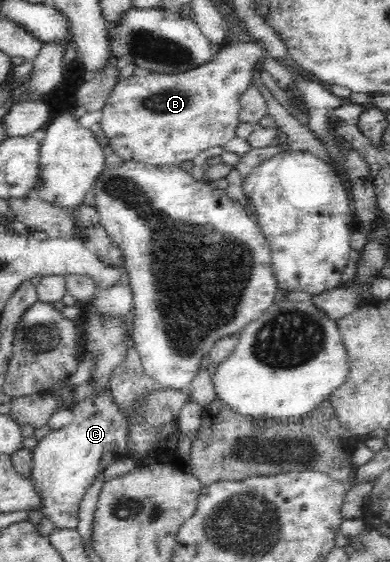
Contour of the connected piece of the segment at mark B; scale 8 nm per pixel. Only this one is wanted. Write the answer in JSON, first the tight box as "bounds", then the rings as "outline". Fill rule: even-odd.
{"bounds":[99,39,267,165],"outline":[[[255,39],[250,42],[241,42],[238,44],[225,43],[218,45],[217,48],[218,50],[211,61],[204,62],[203,65],[196,66],[193,69],[179,70],[175,73],[163,73],[162,71],[155,70],[138,72],[117,83],[115,89],[113,89],[113,93],[111,93],[111,96],[109,96],[109,99],[107,99],[105,105],[102,107],[103,115],[99,121],[101,131],[109,139],[107,143],[109,145],[109,152],[116,153],[123,161],[150,162],[151,165],[181,165],[184,161],[193,161],[195,155],[201,153],[201,151],[211,149],[211,147],[224,147],[229,139],[233,139],[236,136],[236,129],[240,122],[240,95],[245,93],[249,87],[255,86],[256,82],[261,81],[259,77],[263,77],[263,62],[266,58],[267,48],[265,48],[263,43]]]}

